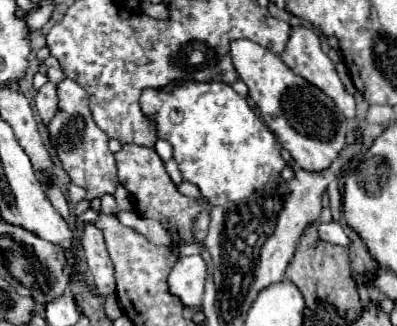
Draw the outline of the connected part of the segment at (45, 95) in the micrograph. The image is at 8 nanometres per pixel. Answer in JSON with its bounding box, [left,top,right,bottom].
[36,81,58,123]

